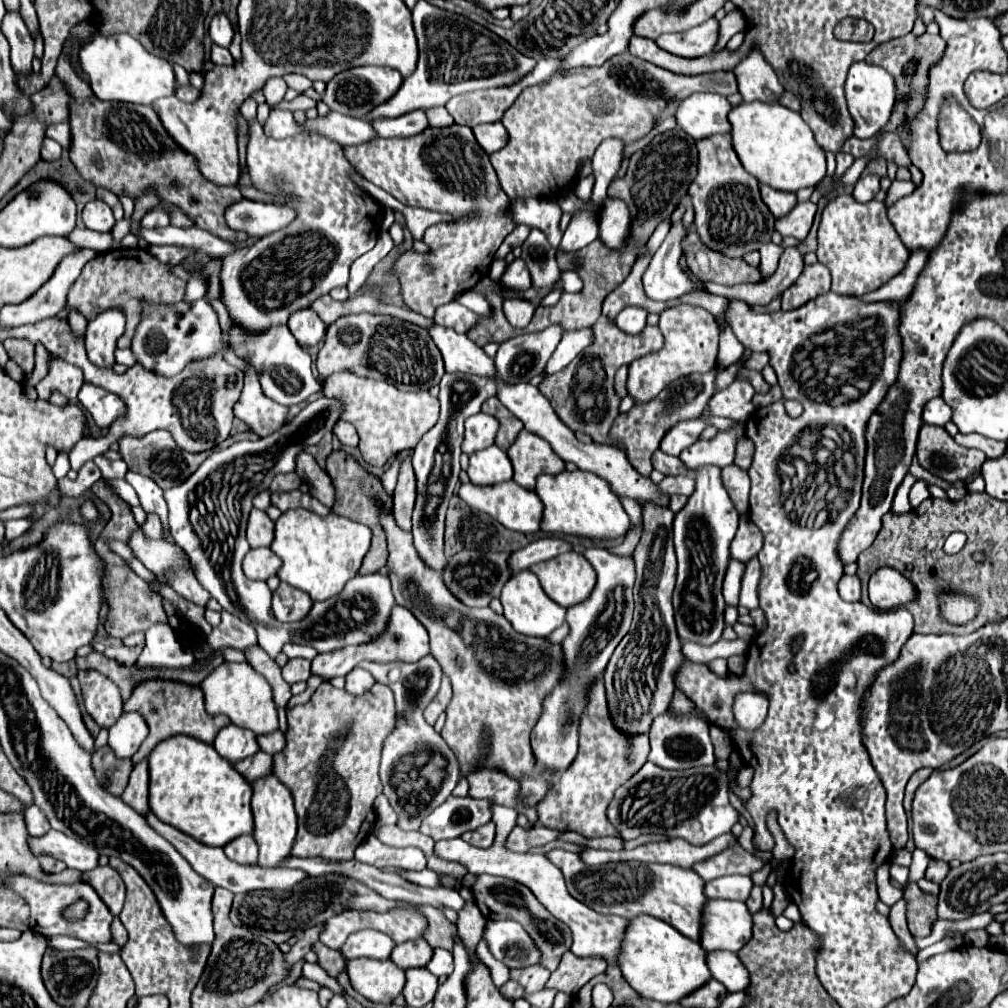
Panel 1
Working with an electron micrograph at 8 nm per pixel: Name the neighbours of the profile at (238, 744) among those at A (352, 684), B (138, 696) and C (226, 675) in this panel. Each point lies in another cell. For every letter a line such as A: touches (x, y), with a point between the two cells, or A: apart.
A: apart
B: touches (218, 732)
C: touches (244, 728)

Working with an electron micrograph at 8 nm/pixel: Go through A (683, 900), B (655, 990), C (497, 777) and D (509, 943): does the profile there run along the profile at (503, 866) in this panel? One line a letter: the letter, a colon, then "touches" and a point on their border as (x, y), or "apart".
A: touches (576, 898)
B: touches (621, 942)
C: touches (508, 806)
D: apart

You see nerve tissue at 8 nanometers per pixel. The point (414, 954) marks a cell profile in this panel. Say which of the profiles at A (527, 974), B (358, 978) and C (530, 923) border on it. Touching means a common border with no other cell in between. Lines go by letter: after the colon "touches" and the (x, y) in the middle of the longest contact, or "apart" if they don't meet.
A: apart
B: touches (396, 964)
C: apart

